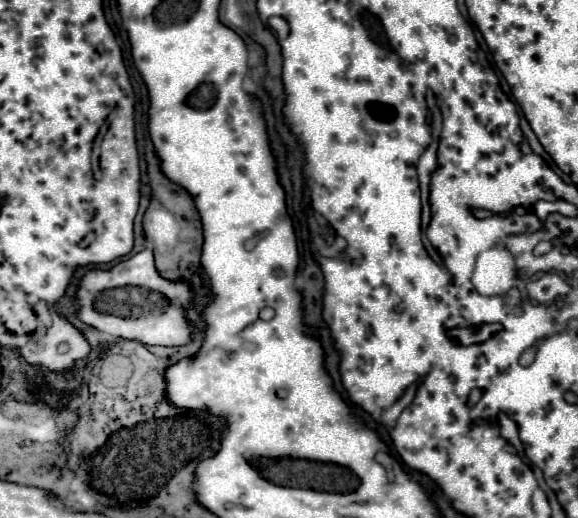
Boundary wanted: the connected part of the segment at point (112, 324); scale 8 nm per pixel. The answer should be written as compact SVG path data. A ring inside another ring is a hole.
M151 248L133 254L111 270L87 270L79 280L75 300L79 304L75 316L99 332L159 346L181 346L191 340L191 328L185 318L191 288L189 284L173 284L161 278L155 270Z

